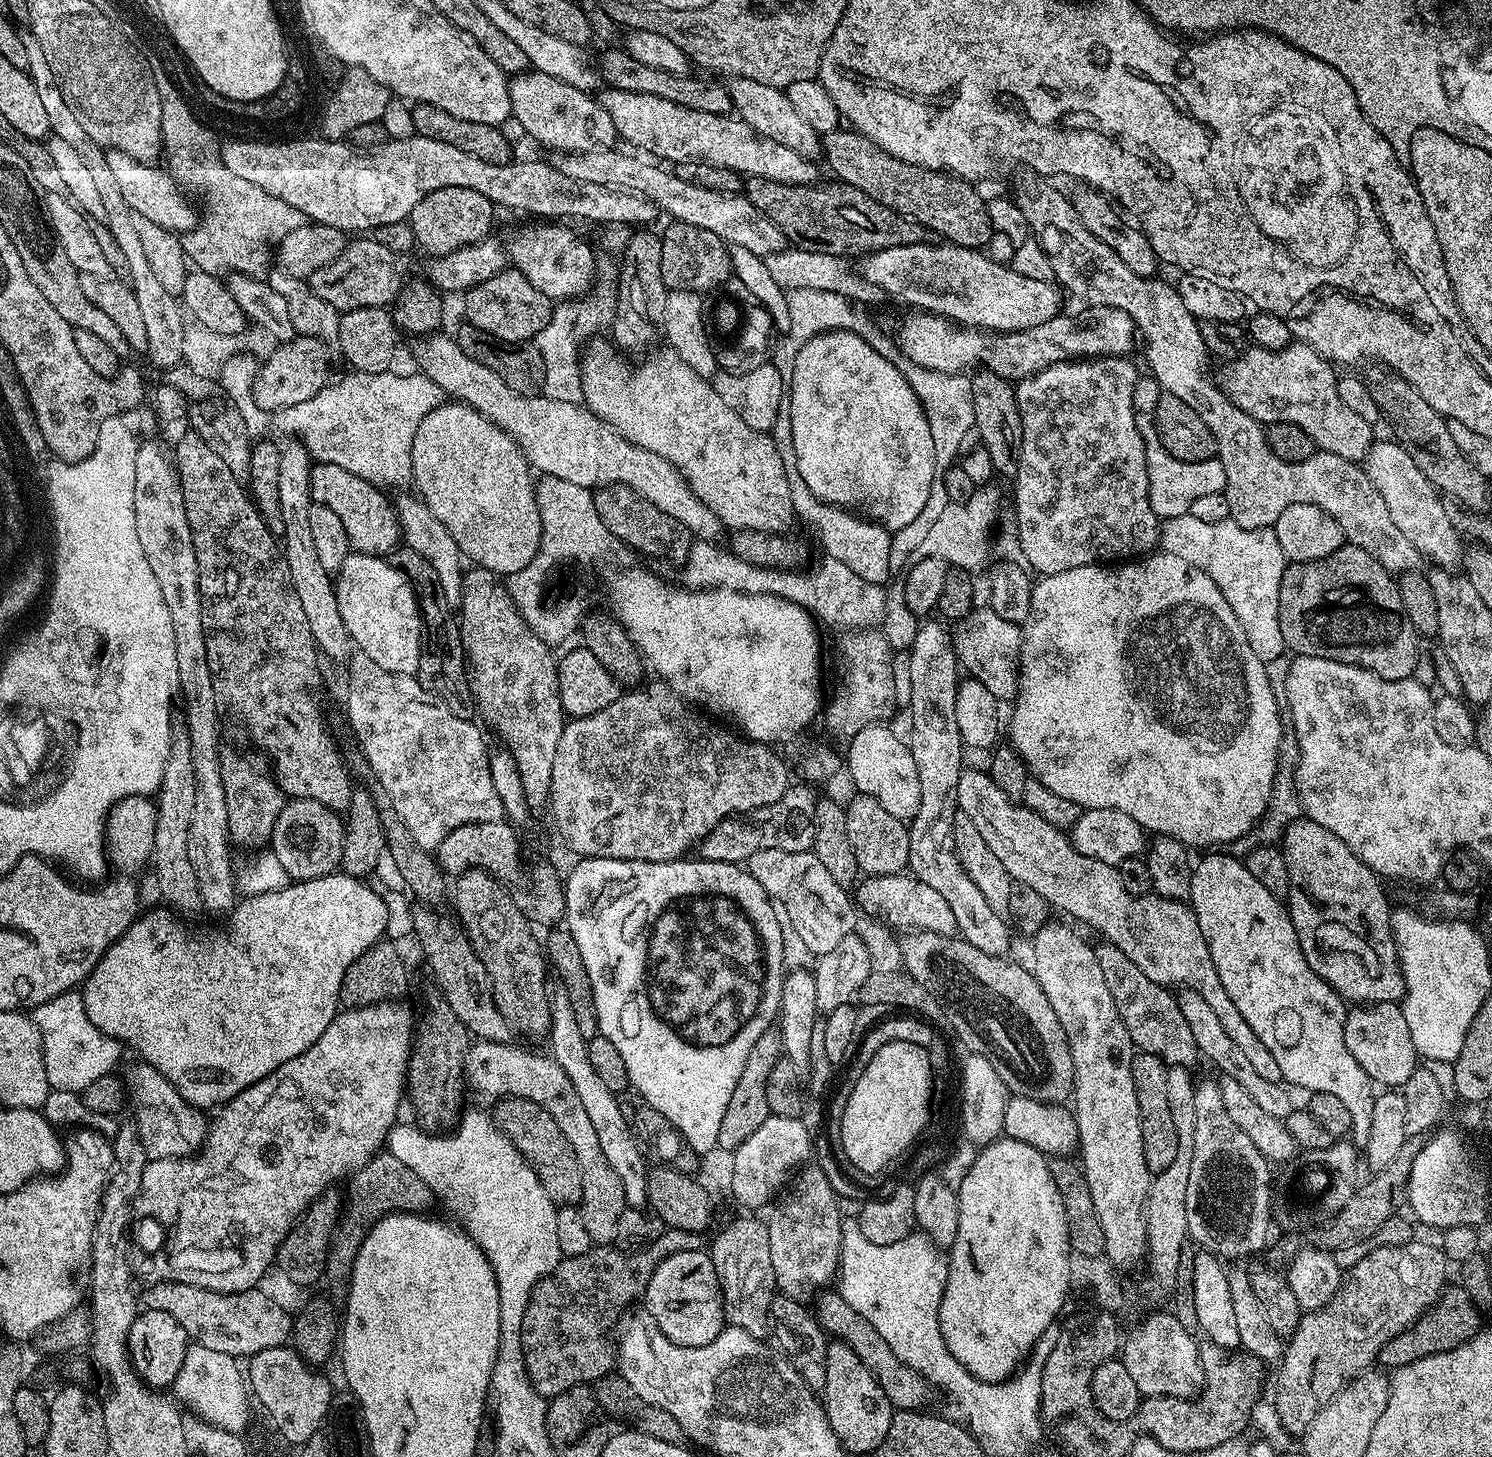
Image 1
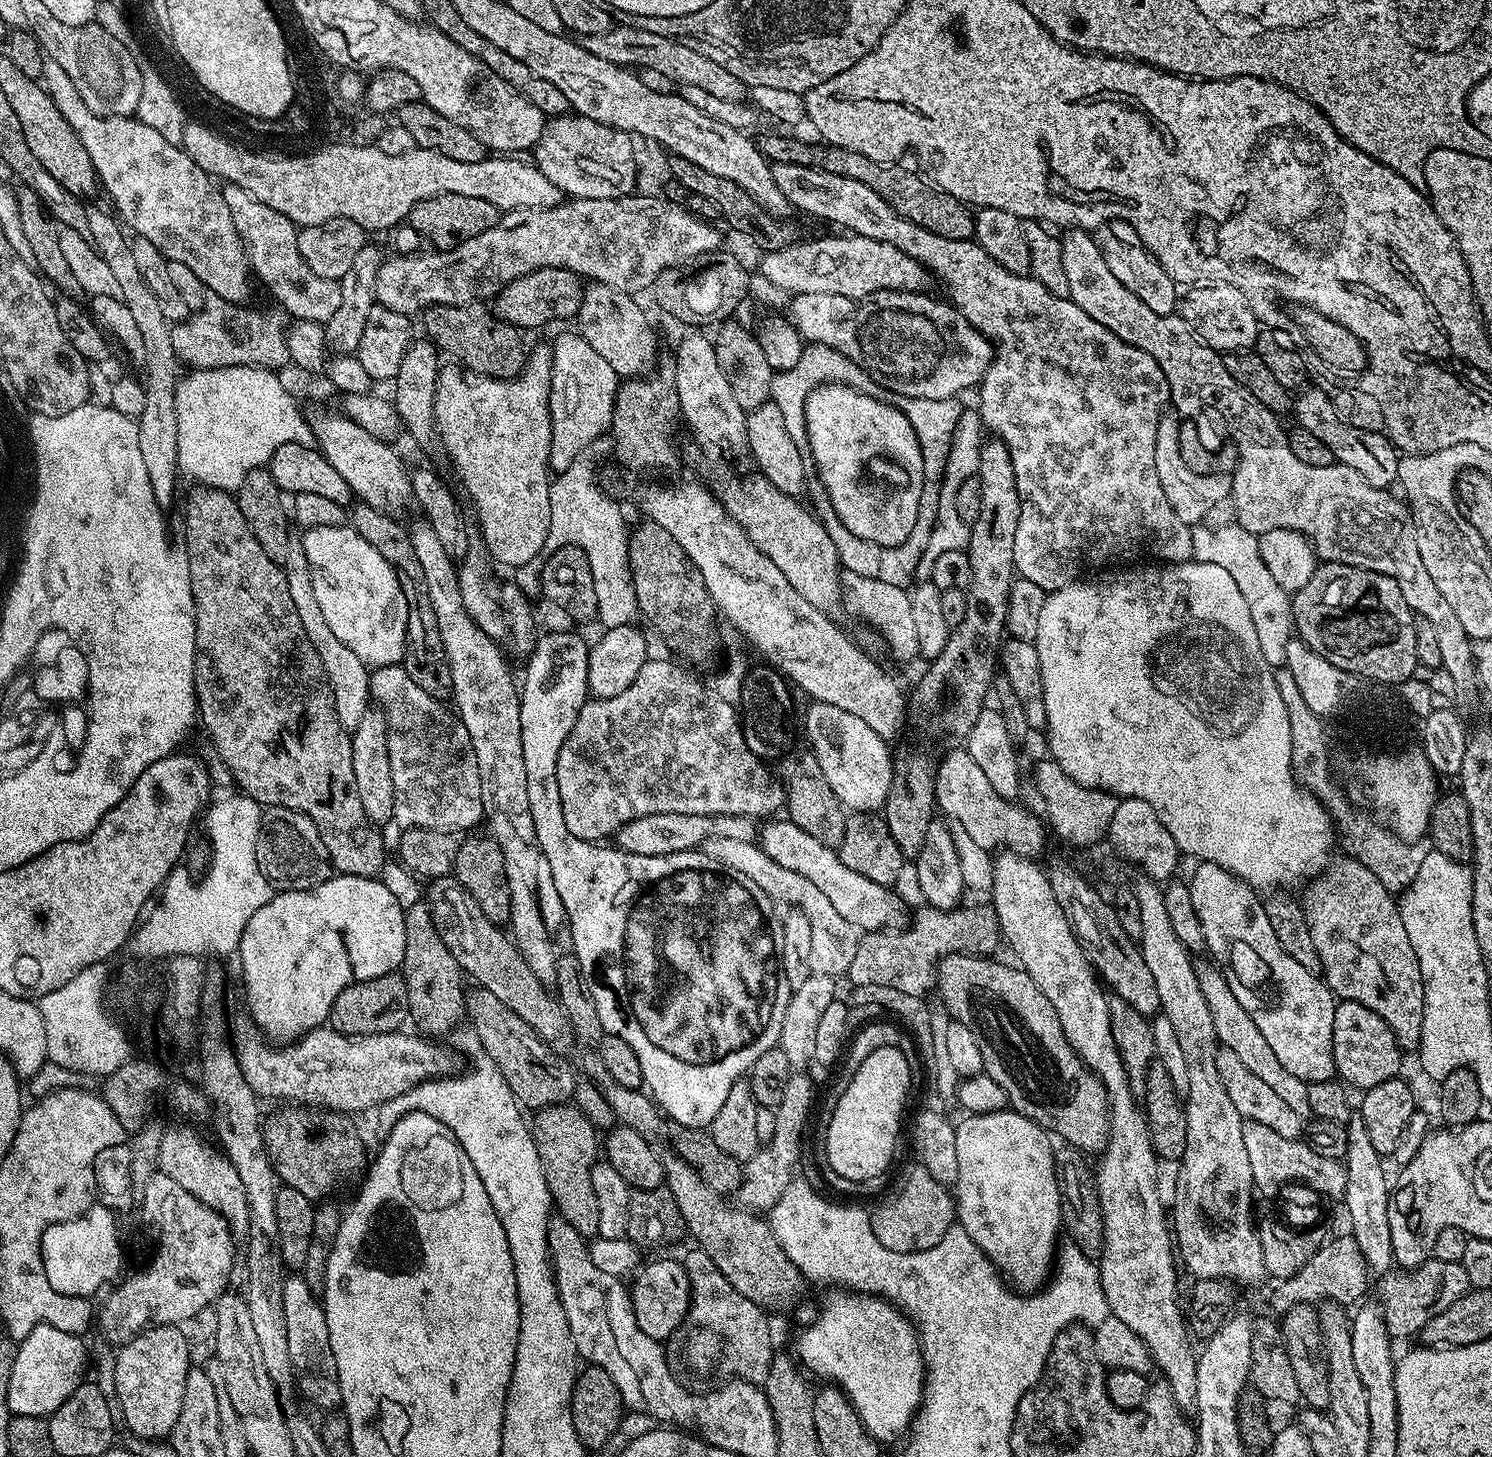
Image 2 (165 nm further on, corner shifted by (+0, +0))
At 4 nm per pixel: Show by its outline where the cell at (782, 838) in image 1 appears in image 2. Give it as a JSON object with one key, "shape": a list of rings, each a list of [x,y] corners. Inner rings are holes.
{"shape":[[[652,814],[632,819],[614,834],[615,845],[624,852],[661,856],[662,854],[689,852],[699,849],[714,837],[735,838],[754,842],[758,826],[753,817],[742,815]]]}

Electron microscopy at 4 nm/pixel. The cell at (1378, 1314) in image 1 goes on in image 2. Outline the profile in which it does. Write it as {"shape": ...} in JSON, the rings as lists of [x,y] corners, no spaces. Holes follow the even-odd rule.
{"shape":[[[1431,1258],[1411,1270],[1393,1270],[1381,1280],[1384,1281],[1380,1284],[1378,1305],[1384,1312],[1385,1326],[1392,1338],[1398,1338],[1398,1336],[1415,1337],[1426,1326],[1426,1322],[1430,1322],[1430,1318],[1438,1318],[1438,1314],[1442,1314],[1442,1310],[1446,1310],[1446,1306],[1458,1302],[1458,1298],[1462,1298],[1470,1290],[1466,1270],[1460,1262],[1442,1262]]]}

